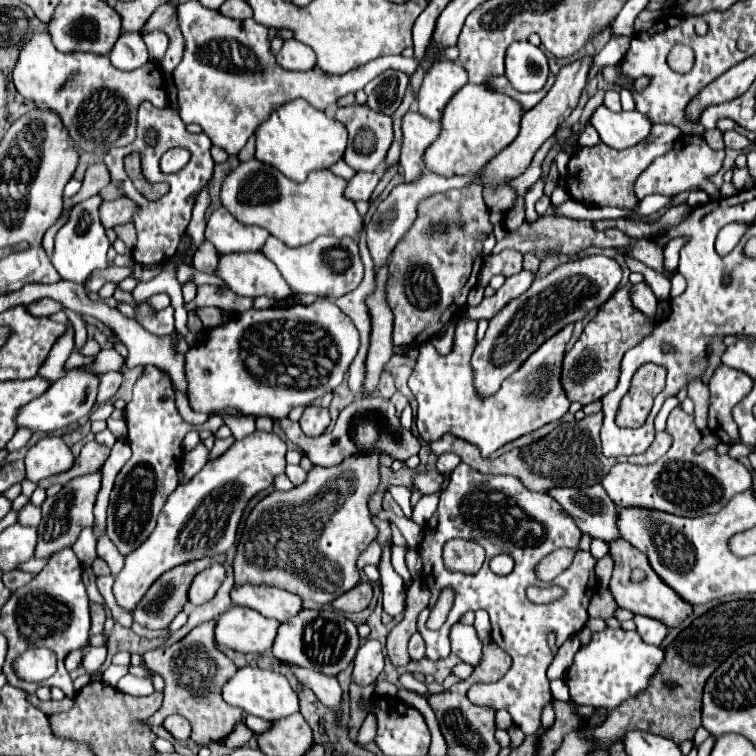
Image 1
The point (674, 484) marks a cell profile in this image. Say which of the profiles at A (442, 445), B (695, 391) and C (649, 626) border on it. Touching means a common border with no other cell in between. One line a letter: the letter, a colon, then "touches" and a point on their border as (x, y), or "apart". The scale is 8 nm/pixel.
A: touches (609, 471)
B: touches (695, 423)
C: apart

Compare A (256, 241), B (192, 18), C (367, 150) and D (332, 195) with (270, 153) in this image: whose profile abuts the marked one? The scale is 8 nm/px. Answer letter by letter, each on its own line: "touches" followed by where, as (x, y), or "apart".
A: apart
B: touches (286, 103)
C: touches (346, 131)
D: touches (286, 175)

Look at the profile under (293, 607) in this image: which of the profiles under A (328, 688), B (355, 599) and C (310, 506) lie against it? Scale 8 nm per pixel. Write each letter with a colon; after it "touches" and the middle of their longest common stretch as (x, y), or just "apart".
A: apart
B: apart
C: touches (269, 585)

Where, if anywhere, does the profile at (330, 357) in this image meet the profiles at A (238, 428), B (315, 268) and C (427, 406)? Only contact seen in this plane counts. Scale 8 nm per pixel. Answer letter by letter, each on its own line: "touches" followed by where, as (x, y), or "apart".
A: touches (249, 415)
B: touches (327, 298)
C: apart

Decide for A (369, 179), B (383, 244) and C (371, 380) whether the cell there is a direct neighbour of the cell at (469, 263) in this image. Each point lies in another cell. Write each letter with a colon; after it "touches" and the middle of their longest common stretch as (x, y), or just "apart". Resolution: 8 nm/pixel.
A: apart
B: touches (417, 209)
C: touches (389, 306)

